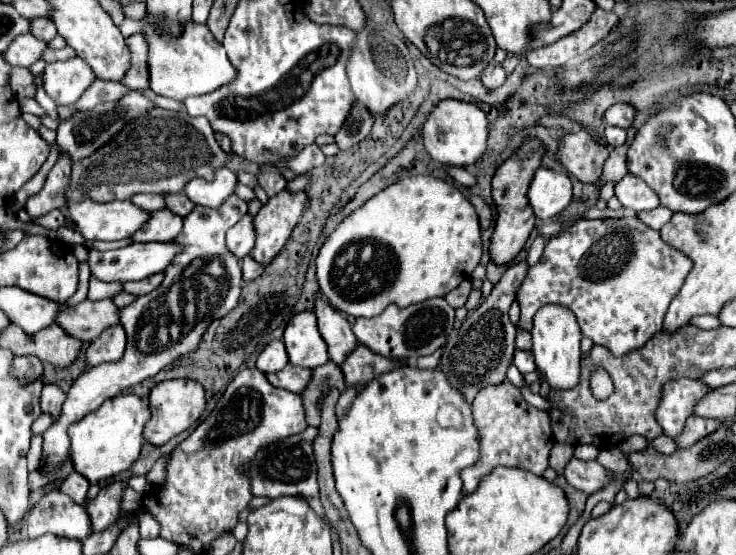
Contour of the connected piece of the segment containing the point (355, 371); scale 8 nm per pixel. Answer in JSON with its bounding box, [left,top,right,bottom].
[340,344,404,388]

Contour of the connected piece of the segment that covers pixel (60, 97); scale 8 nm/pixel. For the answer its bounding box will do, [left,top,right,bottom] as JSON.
[42,58,96,106]

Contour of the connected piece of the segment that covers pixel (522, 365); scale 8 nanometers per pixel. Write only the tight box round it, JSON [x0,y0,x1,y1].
[514,350,536,372]

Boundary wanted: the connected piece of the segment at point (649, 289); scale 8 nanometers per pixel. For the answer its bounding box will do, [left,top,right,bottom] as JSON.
[516,216,692,356]

